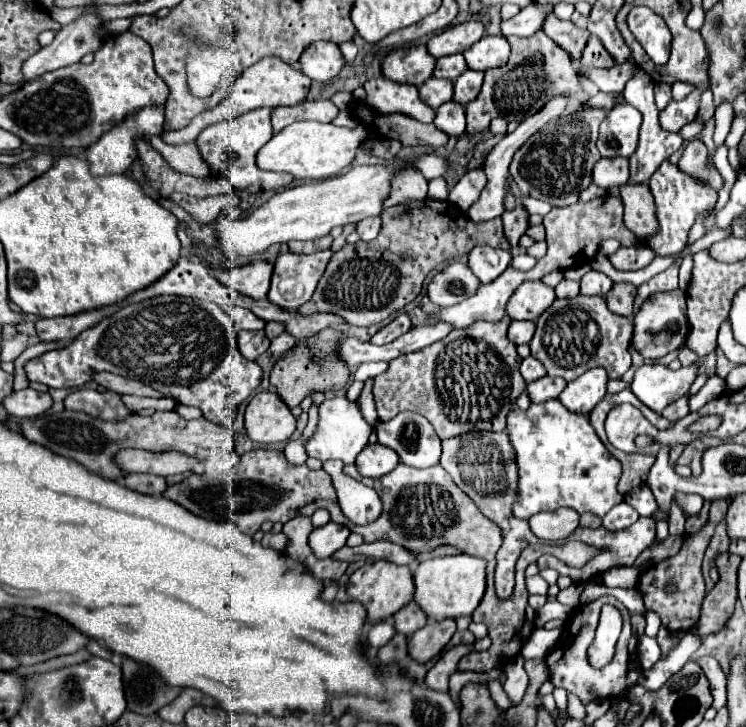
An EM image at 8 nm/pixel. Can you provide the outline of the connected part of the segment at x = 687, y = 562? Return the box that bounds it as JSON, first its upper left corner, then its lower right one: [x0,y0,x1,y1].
[637,500,729,632]

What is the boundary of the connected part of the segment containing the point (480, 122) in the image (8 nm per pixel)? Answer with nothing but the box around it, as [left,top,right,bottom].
[465,30,587,134]

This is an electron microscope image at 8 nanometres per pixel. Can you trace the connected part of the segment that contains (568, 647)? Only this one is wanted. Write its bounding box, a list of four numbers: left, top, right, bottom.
[547,596,637,704]

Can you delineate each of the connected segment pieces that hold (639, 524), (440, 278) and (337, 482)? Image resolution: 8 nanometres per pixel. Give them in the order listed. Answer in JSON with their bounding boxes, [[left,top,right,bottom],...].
[[539,518,655,584],[429,262,479,308],[323,460,383,524]]

